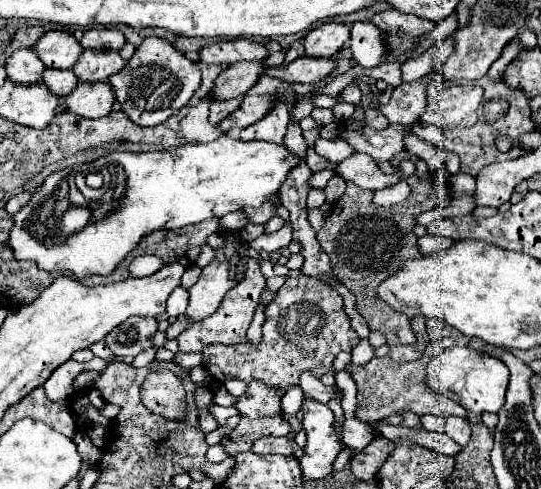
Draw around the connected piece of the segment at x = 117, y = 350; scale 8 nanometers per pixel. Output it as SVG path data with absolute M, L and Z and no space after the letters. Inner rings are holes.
M133 316L127 322L123 322L121 326L117 326L115 330L111 330L105 338L107 346L111 348L111 352L119 358L125 356L137 356L139 352L151 348L151 340L157 332L157 320L155 318L139 318Z

